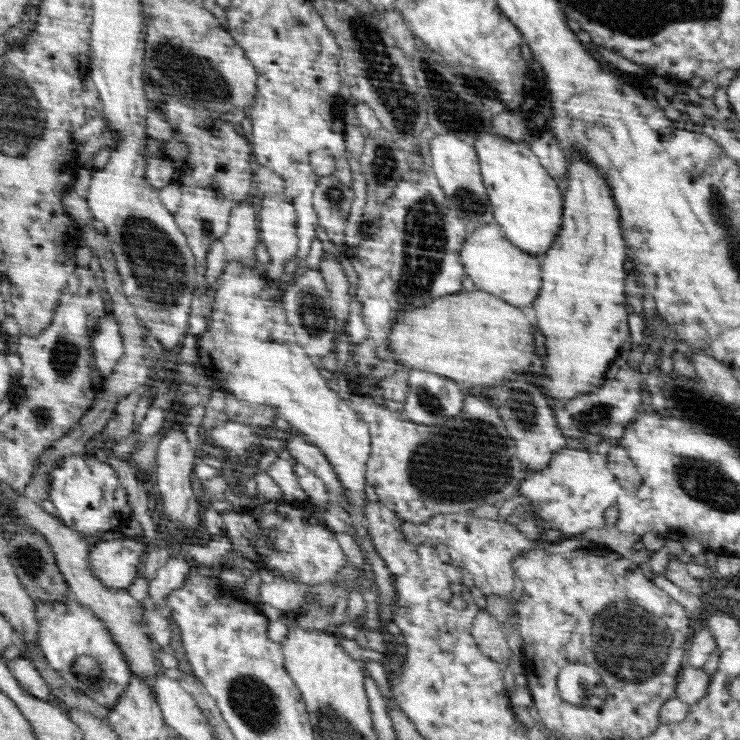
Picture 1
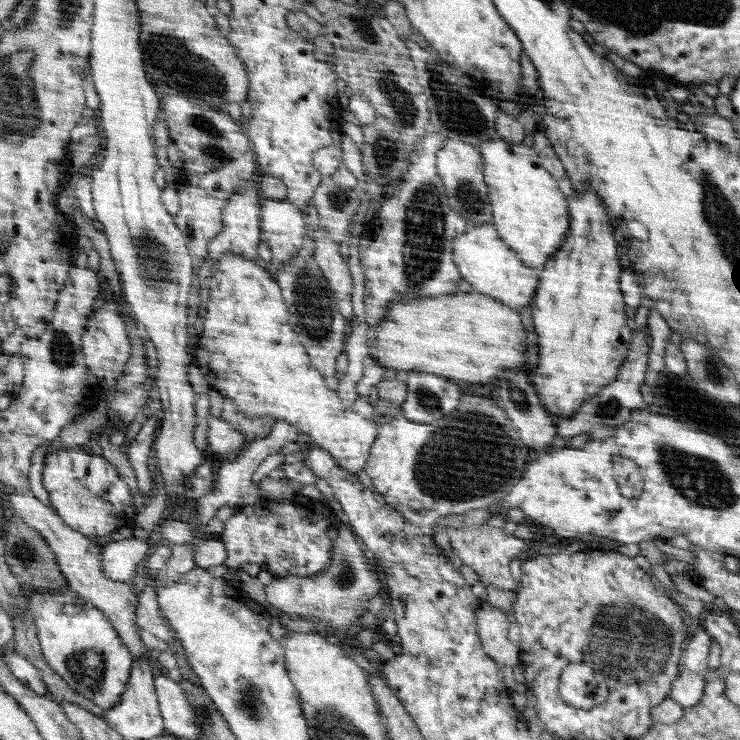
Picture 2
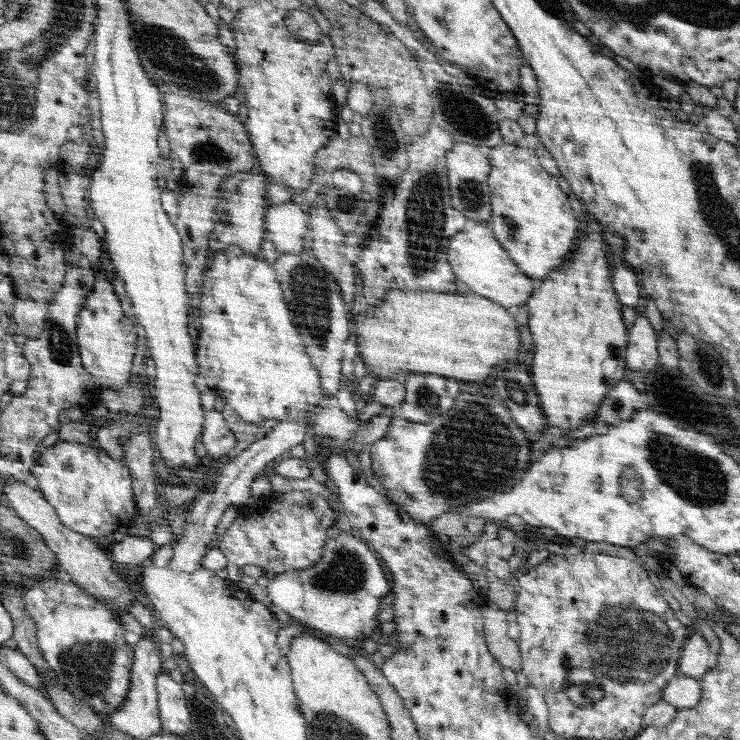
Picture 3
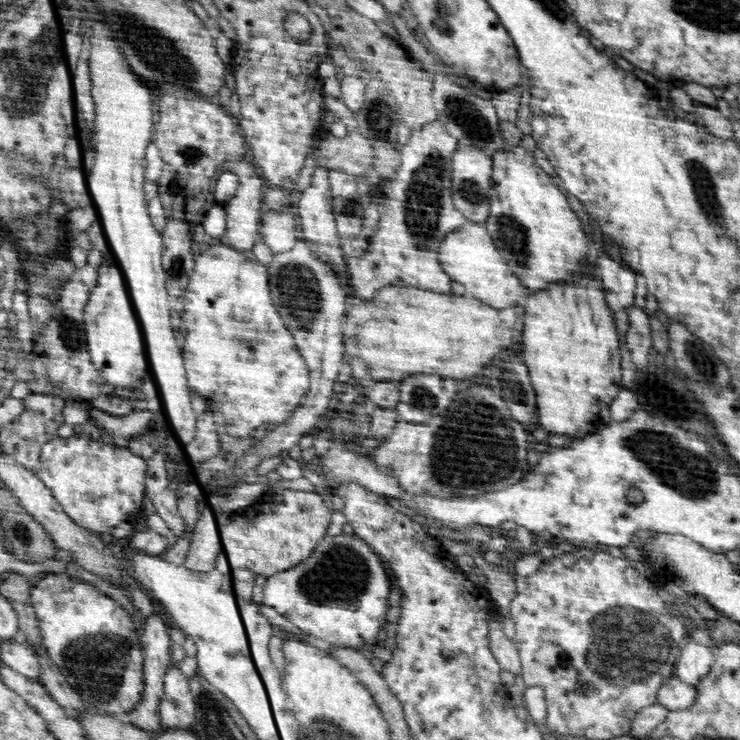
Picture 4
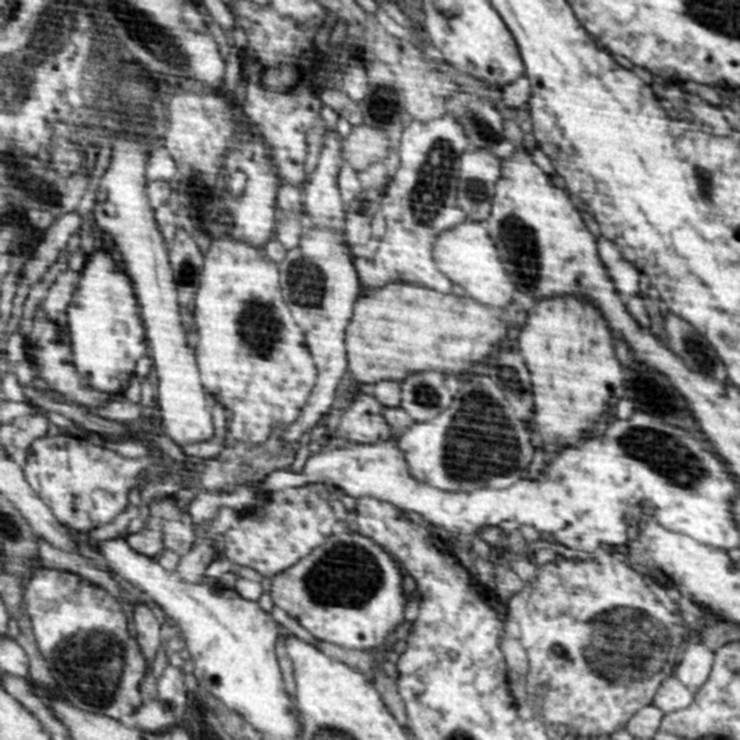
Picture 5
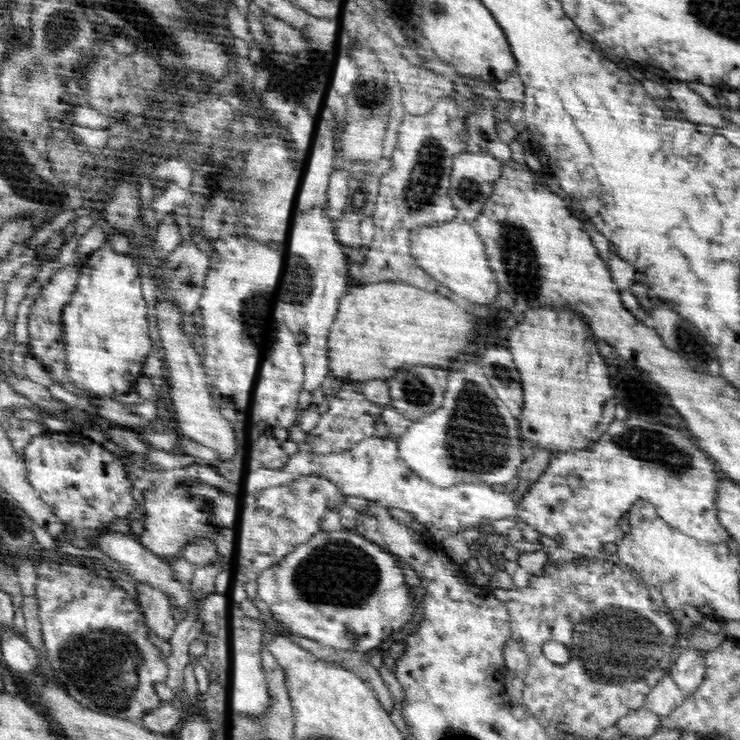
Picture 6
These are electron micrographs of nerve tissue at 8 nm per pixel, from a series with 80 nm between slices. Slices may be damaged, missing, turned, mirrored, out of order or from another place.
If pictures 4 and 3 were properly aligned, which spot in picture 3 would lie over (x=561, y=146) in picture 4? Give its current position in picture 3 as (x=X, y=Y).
(x=563, y=145)

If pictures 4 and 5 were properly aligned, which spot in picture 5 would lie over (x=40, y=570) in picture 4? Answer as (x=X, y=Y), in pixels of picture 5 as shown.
(x=32, y=572)

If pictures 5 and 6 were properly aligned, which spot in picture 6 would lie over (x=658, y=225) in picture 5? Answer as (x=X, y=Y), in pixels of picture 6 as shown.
(x=653, y=224)

